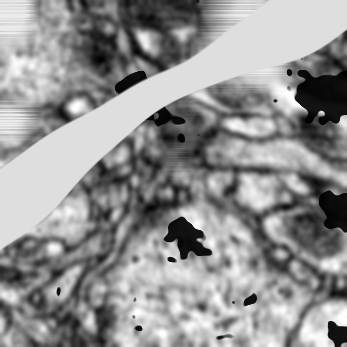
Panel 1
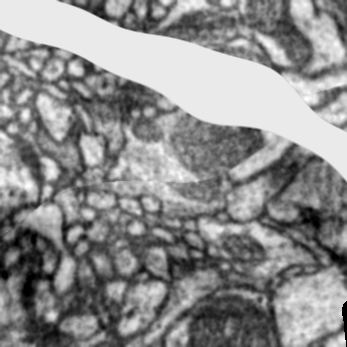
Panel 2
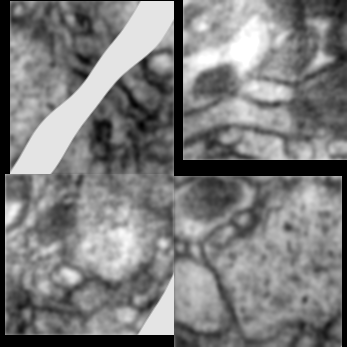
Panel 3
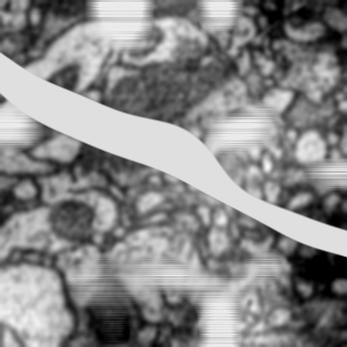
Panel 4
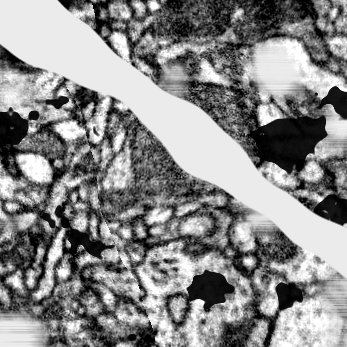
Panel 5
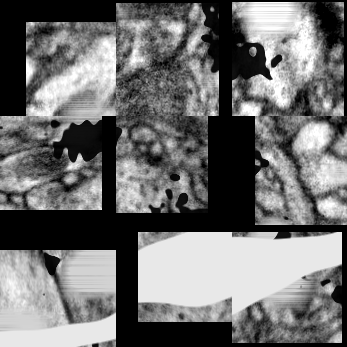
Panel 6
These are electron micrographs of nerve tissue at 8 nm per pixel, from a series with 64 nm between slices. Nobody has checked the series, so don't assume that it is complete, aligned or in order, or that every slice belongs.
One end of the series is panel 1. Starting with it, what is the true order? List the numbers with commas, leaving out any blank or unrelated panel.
1, 3, 6, 5, 4, 2

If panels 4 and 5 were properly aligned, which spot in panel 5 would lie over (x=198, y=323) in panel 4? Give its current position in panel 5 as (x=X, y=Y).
(x=137, y=307)

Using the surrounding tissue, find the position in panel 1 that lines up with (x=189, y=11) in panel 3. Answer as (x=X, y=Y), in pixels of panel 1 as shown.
(x=345, y=62)

